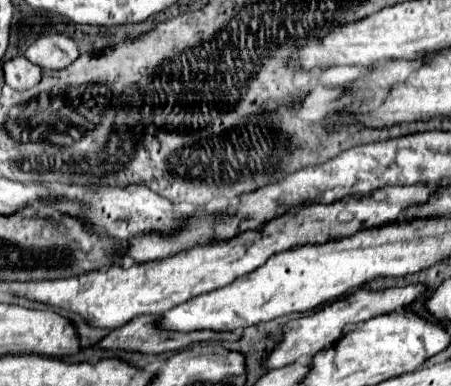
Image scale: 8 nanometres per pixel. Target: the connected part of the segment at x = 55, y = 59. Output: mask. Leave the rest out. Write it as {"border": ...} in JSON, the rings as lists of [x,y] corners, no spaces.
{"border":[[[62,33],[44,35],[26,49],[26,57],[44,69],[64,69],[78,59],[76,43]]]}

